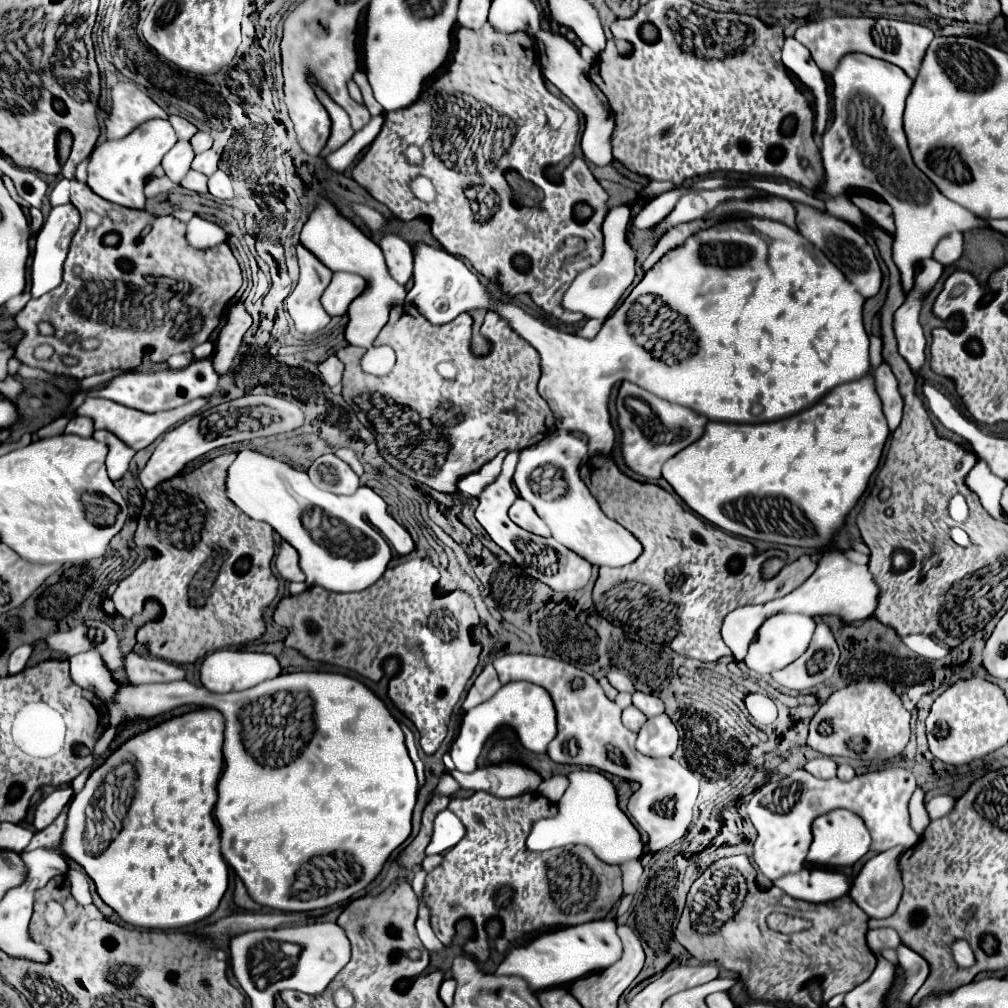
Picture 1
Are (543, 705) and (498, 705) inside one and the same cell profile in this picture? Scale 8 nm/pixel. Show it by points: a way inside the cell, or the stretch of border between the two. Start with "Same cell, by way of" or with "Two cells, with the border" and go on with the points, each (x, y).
Same cell, by way of (541, 704), (531, 706)

